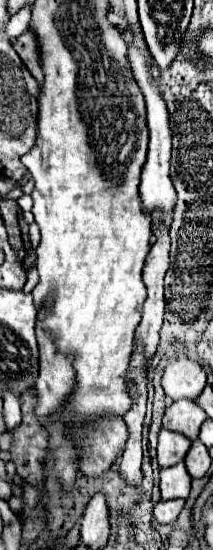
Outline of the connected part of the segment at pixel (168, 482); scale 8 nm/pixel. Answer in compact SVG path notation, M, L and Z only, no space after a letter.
M183 462L171 468L161 468L161 498L163 500L187 498L189 490L191 490L191 478Z

